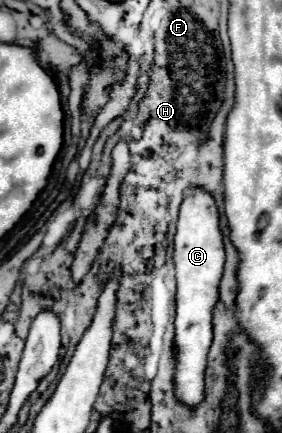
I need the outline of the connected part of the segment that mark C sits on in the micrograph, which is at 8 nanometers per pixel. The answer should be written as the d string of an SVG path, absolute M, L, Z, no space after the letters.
M194 188L194 194L186 198L180 206L178 230L174 238L174 266L176 266L176 332L174 332L174 356L176 356L176 372L174 372L174 396L180 404L188 408L196 408L204 400L204 370L206 356L212 344L212 308L218 300L218 282L224 268L224 244L222 232L218 226L218 210L214 198L206 194L202 188Z

